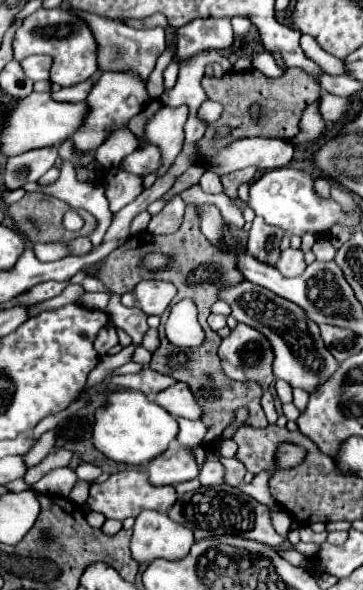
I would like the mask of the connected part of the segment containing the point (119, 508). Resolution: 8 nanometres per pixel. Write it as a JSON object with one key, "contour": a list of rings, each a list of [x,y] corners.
{"contour":[[[125,470],[111,474],[107,480],[100,484],[91,484],[89,490],[89,508],[101,512],[105,518],[125,520],[129,516],[139,516],[143,510],[157,510],[157,512],[169,512],[169,508],[177,502],[177,492],[173,486],[151,486],[143,470]]]}

